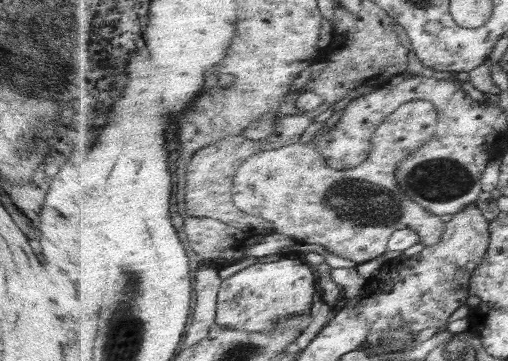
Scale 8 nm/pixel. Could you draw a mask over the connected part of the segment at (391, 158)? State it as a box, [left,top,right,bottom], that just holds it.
[232,100,446,264]

